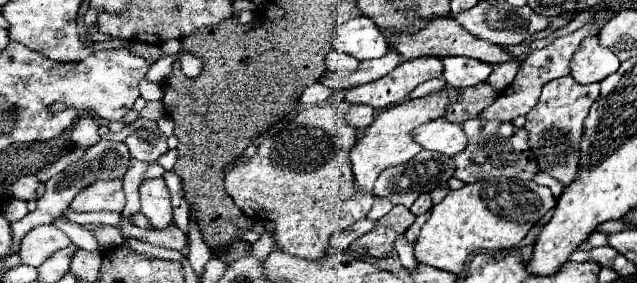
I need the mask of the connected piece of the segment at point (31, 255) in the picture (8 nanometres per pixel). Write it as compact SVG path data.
M41 225L29 231L29 235L25 235L19 255L25 265L39 267L49 255L53 255L61 247L67 247L69 243L69 237L55 225Z

